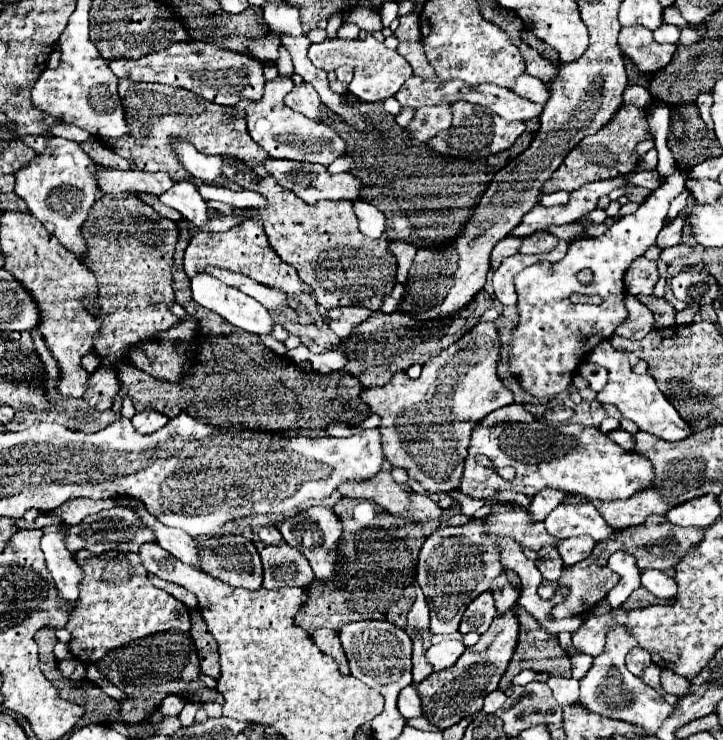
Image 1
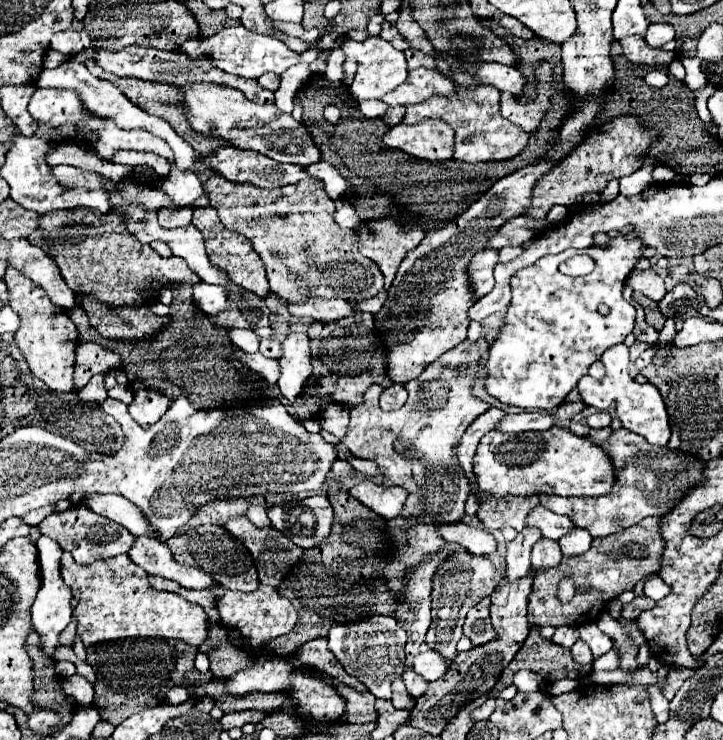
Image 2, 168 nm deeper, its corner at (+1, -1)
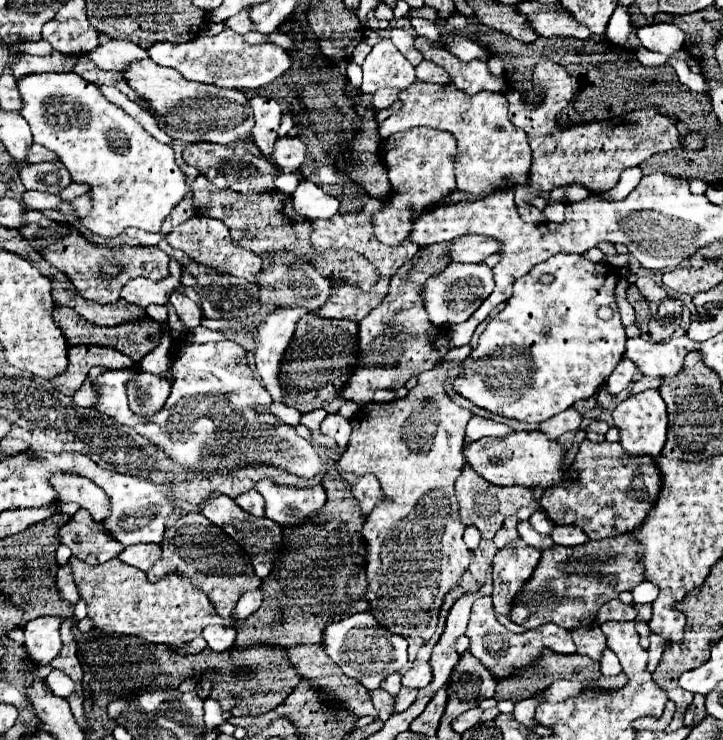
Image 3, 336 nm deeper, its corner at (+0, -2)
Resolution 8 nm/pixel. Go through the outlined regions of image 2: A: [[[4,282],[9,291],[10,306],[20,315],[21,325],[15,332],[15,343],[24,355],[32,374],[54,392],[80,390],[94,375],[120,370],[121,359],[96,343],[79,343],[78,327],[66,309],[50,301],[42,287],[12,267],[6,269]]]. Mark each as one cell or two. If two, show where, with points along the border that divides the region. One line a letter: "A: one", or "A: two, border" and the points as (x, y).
A: two, border (79, 343), (76, 346), (73, 364), (73, 386), (75, 388)

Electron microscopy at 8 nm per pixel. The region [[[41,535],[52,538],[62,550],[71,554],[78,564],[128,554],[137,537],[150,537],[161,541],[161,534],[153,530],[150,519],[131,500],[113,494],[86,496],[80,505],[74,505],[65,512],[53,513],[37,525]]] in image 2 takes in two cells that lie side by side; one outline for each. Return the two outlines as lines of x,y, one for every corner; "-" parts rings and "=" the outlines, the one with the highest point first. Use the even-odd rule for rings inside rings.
95,494
86,496
82,502
94,513
106,516
110,520
124,526
137,537
150,537
161,541
161,534
153,530
150,519
138,509
131,500
113,494
=
74,505
65,512
53,513
37,525
41,535
52,538
62,550
71,554
78,564
92,563
96,560
128,554
136,542
137,536
132,535
124,526
94,513
86,505

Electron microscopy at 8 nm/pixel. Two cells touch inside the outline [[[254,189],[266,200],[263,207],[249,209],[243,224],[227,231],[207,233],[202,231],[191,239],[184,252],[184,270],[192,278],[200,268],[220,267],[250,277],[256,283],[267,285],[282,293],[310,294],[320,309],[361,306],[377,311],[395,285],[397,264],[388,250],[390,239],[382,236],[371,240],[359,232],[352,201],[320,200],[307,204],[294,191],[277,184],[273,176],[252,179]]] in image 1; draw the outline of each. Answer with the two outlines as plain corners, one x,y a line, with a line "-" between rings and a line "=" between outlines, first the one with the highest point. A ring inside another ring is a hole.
273,176
255,177
252,182
266,204
249,209
248,219
260,221
271,249
311,287
310,295
320,309
361,306
377,311
395,285
397,264
388,250
390,239
382,236
371,240
359,232
352,201
320,200
307,204
294,191
277,184
=
245,217
243,224
237,224
224,233
202,231
193,237
191,236
184,252
185,273
192,278
200,272
200,268
208,266
236,271
250,277
256,283
267,285
267,287
272,287
285,294
311,293
311,287
301,281
296,270
291,265
286,265
271,249
260,221
248,219
248,217

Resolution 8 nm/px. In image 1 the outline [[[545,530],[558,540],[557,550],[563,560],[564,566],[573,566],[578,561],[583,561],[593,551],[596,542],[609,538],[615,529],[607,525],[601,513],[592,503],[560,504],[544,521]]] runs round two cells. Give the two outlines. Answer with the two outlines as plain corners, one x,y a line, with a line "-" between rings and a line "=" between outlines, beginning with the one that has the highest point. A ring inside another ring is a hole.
589,502
558,505
548,513
544,525
547,533
557,540
587,535
599,542
615,532
=
577,536
558,540
557,550
564,566
573,566
583,561
593,551
596,541
589,536

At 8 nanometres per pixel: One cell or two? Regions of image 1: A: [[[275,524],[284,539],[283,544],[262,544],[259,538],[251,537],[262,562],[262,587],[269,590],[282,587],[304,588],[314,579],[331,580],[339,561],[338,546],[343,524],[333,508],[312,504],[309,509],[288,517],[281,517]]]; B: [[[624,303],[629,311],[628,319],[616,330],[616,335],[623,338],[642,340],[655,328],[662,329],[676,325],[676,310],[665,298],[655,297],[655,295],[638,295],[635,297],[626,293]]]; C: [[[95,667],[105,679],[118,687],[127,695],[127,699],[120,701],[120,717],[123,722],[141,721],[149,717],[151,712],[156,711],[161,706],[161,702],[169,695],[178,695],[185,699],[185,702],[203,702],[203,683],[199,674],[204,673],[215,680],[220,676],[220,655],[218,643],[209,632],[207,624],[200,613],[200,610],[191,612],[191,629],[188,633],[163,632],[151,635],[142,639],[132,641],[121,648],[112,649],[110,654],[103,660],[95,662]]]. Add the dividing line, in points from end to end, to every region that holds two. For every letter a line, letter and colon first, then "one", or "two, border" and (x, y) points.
A: two, border (283, 542), (294, 546), (306, 558), (315, 578)
B: two, border (637, 297), (651, 312), (656, 327)
C: two, border (189, 633), (194, 643), (201, 672)

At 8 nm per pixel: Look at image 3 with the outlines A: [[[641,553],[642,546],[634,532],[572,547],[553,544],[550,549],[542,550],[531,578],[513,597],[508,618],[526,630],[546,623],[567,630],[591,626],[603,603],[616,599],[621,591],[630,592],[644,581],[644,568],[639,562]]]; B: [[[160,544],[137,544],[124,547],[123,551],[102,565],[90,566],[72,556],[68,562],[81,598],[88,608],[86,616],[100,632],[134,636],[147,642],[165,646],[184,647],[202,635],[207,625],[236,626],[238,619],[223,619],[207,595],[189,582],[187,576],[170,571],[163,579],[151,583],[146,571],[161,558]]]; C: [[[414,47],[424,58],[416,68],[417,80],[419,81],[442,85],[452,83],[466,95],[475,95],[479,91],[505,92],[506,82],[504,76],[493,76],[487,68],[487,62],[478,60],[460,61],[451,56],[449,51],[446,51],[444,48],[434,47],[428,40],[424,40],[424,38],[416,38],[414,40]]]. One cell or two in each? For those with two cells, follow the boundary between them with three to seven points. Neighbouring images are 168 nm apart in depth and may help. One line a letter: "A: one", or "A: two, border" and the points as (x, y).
A: one
B: two, border (116, 558), (131, 565), (145, 572)
C: two, border (424, 60), (430, 60), (438, 64), (447, 73), (450, 82)

